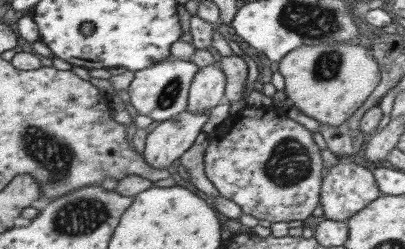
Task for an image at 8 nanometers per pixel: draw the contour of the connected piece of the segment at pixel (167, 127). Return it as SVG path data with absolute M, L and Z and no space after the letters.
M209 110L181 111L152 129L145 138L141 156L148 167L167 172L172 161L191 146L201 132Z

